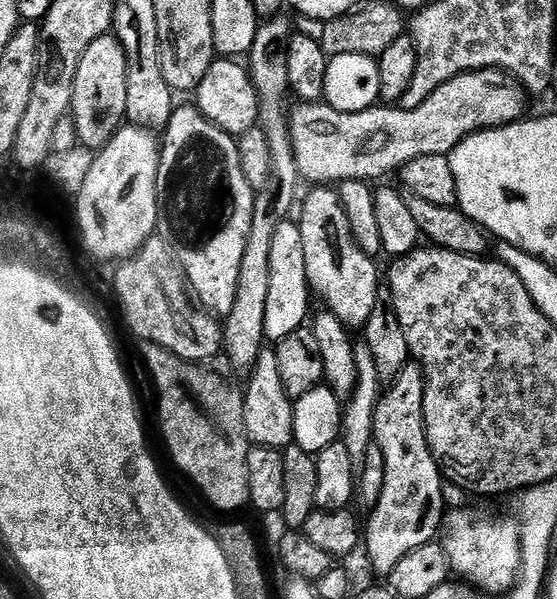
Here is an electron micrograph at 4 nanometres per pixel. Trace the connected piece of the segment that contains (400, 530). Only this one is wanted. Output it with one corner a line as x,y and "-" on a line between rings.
407,364
376,402
372,432
385,455
385,483
368,525
366,521
366,548
377,574
391,575
410,551
429,544
441,532
446,517
442,470
432,457
424,430
424,370
415,364

